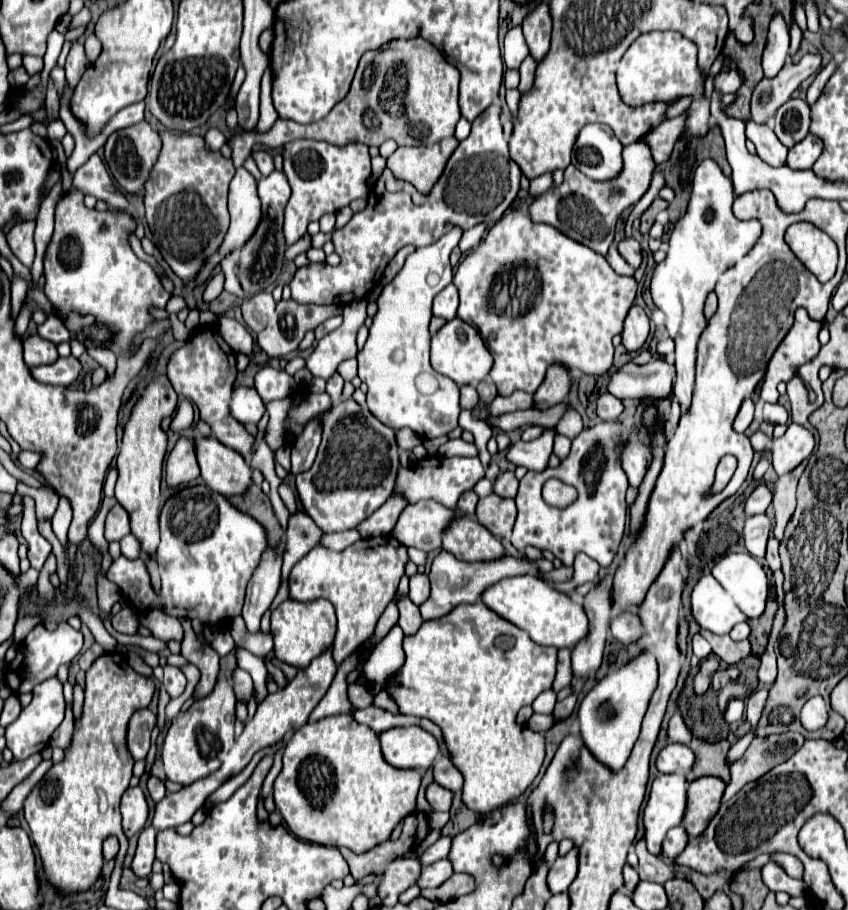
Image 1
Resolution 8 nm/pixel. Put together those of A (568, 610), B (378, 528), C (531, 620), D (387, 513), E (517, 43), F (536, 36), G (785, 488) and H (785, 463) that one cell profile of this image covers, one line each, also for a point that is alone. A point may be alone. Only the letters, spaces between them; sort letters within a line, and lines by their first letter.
A C
B D
E
F
G
H

